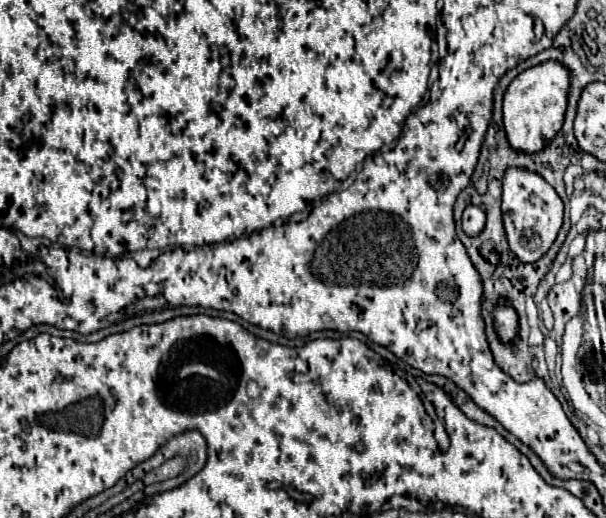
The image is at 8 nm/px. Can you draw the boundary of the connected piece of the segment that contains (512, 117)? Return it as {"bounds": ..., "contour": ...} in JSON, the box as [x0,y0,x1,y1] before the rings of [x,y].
{"bounds":[504,61,570,153],"contour":[[[554,61],[540,63],[534,69],[522,71],[504,93],[504,129],[510,147],[518,153],[538,153],[542,151],[564,123],[566,103],[568,103],[570,79],[566,67]]]}

